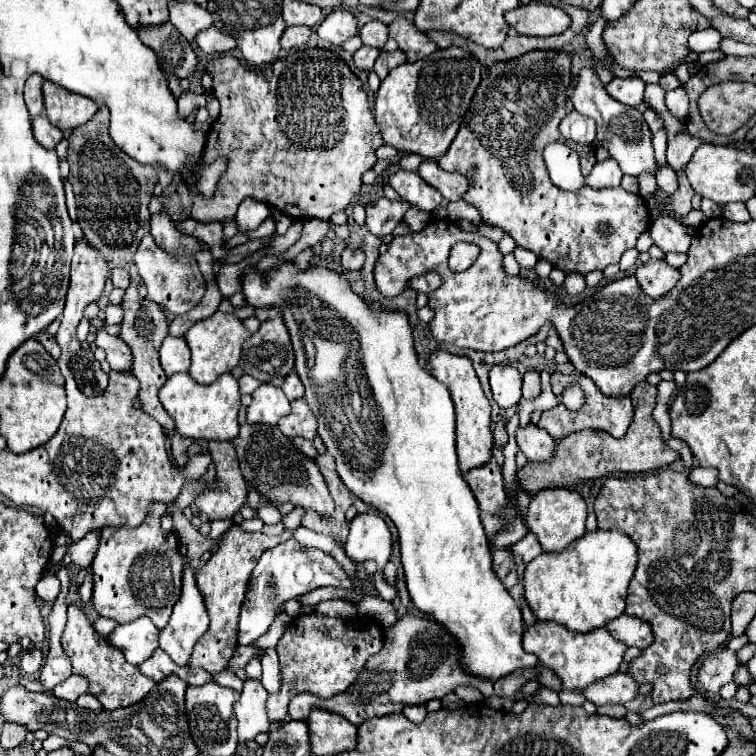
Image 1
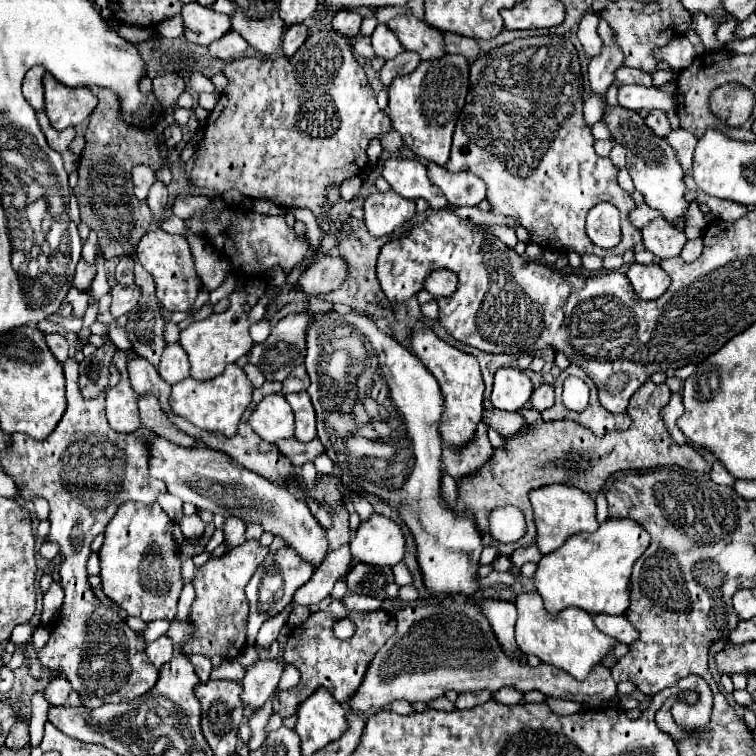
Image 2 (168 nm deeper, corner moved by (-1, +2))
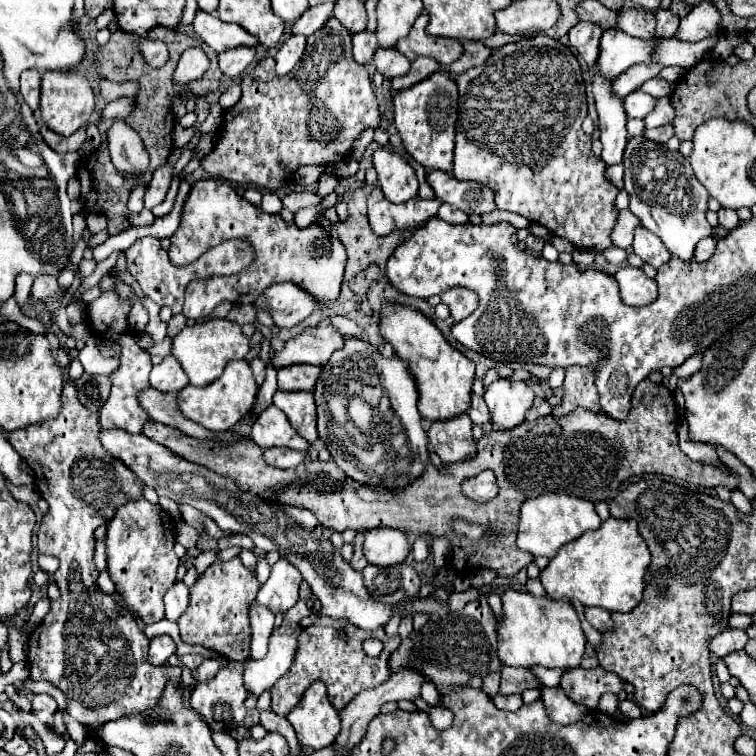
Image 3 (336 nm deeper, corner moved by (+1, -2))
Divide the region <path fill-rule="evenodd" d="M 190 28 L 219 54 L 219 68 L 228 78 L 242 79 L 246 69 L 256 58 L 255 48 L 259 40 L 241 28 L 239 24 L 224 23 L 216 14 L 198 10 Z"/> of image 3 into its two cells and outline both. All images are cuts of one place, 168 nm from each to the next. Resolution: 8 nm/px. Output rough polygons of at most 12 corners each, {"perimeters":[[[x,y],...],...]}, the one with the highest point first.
{"perimeters":[[[198,10],[190,28],[217,54],[255,49],[239,24]],[[240,46],[219,55],[219,68],[228,78],[242,79],[256,51]]]}

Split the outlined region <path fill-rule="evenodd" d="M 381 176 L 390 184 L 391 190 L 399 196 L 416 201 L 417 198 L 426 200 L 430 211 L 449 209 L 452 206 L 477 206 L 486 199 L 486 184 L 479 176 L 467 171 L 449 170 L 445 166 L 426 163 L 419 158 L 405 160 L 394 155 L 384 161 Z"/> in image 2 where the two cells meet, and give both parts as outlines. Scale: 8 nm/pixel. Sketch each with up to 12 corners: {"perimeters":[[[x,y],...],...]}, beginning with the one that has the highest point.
{"perimeters":[[[394,155],[381,176],[399,196],[426,200],[430,211],[449,209],[430,183],[426,162]],[[426,165],[449,207],[474,207],[486,184],[467,171]]]}

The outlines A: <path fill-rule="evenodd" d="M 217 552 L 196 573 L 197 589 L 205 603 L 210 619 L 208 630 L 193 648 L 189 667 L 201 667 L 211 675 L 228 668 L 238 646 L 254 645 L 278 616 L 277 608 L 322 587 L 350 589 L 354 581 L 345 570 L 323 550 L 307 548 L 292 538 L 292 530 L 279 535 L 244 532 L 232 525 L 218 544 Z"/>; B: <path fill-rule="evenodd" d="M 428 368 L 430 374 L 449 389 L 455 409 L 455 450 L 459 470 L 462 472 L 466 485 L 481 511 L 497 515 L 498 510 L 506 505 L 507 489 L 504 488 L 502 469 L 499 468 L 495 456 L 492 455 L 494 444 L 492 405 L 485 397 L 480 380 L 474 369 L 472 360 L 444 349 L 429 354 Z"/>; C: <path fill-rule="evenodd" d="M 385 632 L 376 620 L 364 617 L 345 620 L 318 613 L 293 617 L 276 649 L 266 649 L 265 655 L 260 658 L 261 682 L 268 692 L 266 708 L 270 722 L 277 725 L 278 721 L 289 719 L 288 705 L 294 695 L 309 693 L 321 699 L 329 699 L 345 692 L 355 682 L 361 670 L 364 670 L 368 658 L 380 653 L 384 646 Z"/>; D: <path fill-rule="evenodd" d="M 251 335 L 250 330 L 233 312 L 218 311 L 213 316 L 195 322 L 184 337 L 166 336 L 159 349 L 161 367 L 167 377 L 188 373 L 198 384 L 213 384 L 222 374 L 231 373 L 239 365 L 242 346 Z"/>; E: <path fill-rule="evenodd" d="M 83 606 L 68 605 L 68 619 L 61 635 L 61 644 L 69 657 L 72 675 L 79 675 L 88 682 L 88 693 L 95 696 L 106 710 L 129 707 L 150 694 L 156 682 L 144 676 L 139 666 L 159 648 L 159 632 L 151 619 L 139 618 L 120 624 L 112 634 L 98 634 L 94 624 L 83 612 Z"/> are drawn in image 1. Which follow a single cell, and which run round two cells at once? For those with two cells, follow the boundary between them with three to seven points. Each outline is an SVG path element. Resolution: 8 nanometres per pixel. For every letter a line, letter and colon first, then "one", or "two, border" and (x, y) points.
A: two, border (291, 537), (267, 549), (250, 573), (240, 605), (238, 645)
B: two, border (491, 454), (489, 459), (481, 465), (462, 473)
C: two, border (276, 649), (281, 684), (278, 690), (268, 695)
D: two, border (184, 337), (190, 352), (188, 372)
E: two, border (107, 637), (126, 659), (137, 665)

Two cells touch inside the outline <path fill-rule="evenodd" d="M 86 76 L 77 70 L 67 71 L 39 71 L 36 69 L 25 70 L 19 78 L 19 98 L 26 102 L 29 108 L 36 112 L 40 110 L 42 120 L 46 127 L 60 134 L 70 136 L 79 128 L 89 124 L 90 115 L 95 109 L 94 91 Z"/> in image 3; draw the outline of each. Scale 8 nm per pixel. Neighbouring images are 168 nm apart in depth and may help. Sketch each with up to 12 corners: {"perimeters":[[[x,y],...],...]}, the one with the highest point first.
{"perimeters":[[[74,68],[41,73],[39,110],[66,137],[95,109],[86,76]],[[25,70],[19,78],[19,98],[39,110],[41,73]]]}

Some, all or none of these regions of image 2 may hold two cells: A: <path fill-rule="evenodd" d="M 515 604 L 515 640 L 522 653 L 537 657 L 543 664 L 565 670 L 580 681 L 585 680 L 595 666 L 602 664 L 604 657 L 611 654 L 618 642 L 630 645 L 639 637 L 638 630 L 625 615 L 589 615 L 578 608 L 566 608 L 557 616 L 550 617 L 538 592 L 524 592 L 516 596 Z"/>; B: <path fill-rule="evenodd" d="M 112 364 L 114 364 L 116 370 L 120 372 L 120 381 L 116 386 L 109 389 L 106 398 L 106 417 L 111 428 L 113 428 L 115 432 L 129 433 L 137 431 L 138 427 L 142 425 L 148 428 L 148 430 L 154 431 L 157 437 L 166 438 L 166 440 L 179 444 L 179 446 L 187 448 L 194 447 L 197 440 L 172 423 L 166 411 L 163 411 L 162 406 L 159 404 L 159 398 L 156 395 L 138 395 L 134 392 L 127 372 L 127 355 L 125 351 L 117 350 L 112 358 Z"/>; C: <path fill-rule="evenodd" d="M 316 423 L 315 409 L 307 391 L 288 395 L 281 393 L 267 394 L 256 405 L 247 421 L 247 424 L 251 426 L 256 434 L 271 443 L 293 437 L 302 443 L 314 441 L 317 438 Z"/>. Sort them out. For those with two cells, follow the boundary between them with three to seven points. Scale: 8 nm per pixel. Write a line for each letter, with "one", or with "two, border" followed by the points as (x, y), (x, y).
A: two, border (592, 615), (591, 620), (593, 624), (600, 631), (611, 635), (618, 641)
B: two, border (138, 395), (136, 405), (141, 424)
C: two, border (285, 395), (285, 399), (291, 407), (294, 417), (293, 436)

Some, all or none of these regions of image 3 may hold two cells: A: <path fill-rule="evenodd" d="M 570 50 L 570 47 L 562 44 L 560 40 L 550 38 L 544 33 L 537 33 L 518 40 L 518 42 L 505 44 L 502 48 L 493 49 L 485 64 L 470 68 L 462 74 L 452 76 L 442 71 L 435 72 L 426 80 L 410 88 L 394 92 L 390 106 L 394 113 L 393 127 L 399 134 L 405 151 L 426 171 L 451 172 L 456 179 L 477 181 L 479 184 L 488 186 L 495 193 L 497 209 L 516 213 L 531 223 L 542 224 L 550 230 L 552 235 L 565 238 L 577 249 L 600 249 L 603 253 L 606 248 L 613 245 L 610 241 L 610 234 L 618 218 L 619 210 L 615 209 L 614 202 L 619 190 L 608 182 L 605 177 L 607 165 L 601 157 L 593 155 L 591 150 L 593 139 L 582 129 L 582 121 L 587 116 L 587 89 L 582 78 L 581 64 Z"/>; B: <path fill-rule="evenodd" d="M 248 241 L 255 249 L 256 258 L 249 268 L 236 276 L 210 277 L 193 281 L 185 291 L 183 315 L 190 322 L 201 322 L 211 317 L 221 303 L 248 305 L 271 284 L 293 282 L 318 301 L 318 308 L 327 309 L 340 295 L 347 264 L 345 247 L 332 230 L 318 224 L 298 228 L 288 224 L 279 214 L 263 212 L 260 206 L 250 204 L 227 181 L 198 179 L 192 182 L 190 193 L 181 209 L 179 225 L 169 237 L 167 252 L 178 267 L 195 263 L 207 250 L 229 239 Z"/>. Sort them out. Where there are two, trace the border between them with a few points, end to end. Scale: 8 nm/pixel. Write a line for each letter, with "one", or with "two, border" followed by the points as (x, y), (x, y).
A: two, border (452, 76), (457, 88), (458, 97), (451, 171)
B: one

